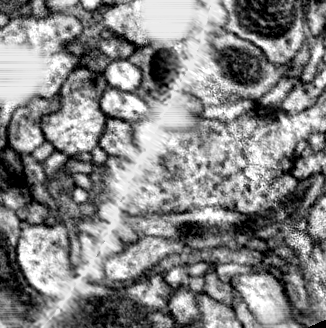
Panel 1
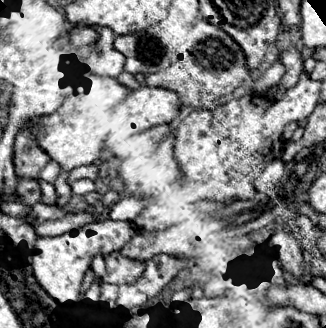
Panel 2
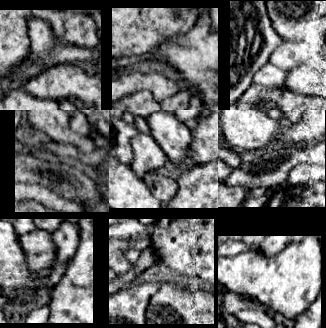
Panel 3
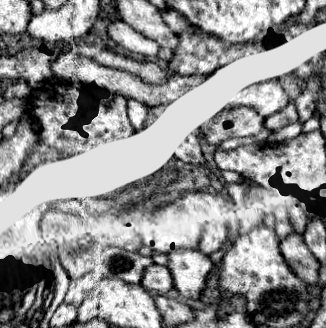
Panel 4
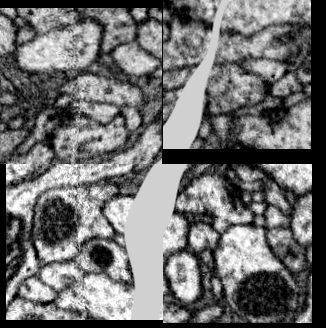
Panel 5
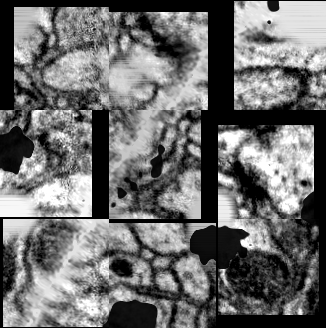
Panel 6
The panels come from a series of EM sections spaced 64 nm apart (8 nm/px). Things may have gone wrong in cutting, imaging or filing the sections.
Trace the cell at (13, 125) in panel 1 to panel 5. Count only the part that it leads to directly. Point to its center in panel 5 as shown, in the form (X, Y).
(283, 243)

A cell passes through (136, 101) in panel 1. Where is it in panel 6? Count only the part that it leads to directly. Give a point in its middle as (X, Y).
(196, 283)

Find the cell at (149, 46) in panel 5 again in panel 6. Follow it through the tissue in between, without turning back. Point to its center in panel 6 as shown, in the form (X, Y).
(159, 68)

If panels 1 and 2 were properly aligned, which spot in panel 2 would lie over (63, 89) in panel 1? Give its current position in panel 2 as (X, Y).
(67, 99)

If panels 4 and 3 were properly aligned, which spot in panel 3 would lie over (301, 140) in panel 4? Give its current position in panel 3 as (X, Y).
(297, 246)

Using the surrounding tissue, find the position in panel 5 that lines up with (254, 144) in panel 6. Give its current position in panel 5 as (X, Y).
(260, 128)

